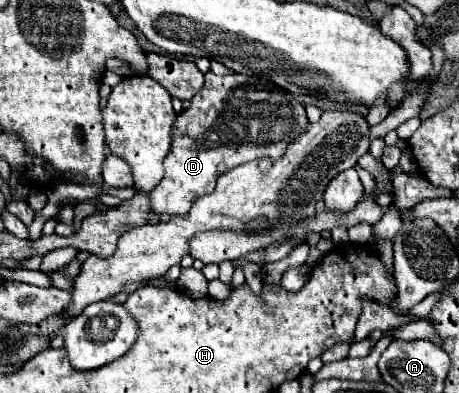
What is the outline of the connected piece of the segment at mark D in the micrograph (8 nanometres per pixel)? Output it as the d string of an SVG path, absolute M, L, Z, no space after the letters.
M206 72L204 80L190 108L182 110L176 118L174 142L164 160L164 178L148 192L156 214L188 214L192 202L212 192L216 178L240 162L260 160L262 170L270 168L308 124L304 106L294 94L264 78L238 72L228 76Z

